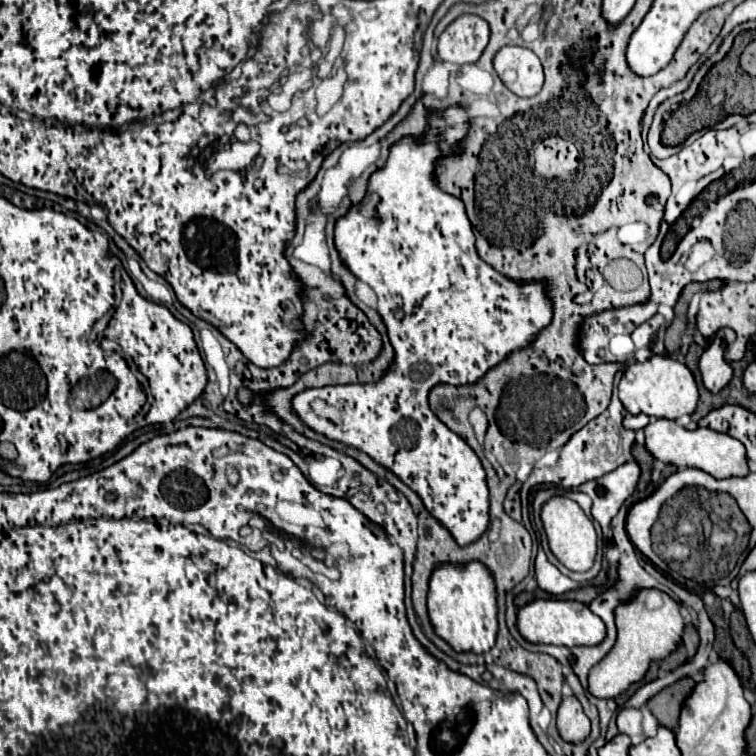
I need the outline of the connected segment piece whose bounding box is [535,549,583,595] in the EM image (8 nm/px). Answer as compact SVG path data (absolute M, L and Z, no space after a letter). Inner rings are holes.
M539 549L537 557L535 557L535 579L537 579L537 585L551 593L551 595L561 595L569 589L577 589L577 587L583 587L581 583L577 581L571 581L569 577L565 577L555 565L551 565L543 553L543 549Z

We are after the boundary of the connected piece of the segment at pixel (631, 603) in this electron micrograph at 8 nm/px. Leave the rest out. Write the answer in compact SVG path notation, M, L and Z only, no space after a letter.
M639 589L627 603L619 603L615 611L615 625L617 643L613 645L613 651L609 651L597 667L591 667L587 677L587 691L599 699L617 697L631 683L643 679L649 663L667 657L679 645L683 633L679 605L659 589Z

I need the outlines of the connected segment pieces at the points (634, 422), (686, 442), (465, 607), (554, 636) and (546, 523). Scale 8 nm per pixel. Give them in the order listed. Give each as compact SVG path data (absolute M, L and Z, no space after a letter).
M627 415L627 417L623 419L623 427L633 429L633 431L645 427L647 423L649 423L649 417L647 417L647 415Z
M655 419L645 427L645 447L647 451L657 459L667 465L675 467L697 467L713 475L715 479L725 479L725 477L735 477L735 475L747 475L747 457L745 457L745 447L741 441L721 435L713 429L695 429L689 431L675 421L669 419Z
M471 561L467 565L441 565L429 581L427 611L435 633L445 639L455 651L473 651L481 655L495 645L497 637L497 603L495 585L489 571Z
M535 599L517 611L517 629L529 643L549 643L549 645L597 645L605 639L603 621L589 611L587 605L579 601L565 599Z
M555 495L555 497L551 497L549 501L543 503L541 521L543 521L543 529L545 529L545 535L547 535L551 553L557 559L559 559L559 555L573 555L573 571L587 571L593 565L595 553L597 553L595 527L577 503L573 503L565 495Z

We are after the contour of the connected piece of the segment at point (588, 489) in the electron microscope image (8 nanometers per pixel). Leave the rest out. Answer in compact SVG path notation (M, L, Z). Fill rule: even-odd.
M629 461L617 467L617 471L603 475L601 479L593 479L577 487L579 491L591 497L593 501L591 515L601 525L603 535L609 533L611 519L617 515L623 501L635 491L637 481L639 481L639 465L635 461Z

